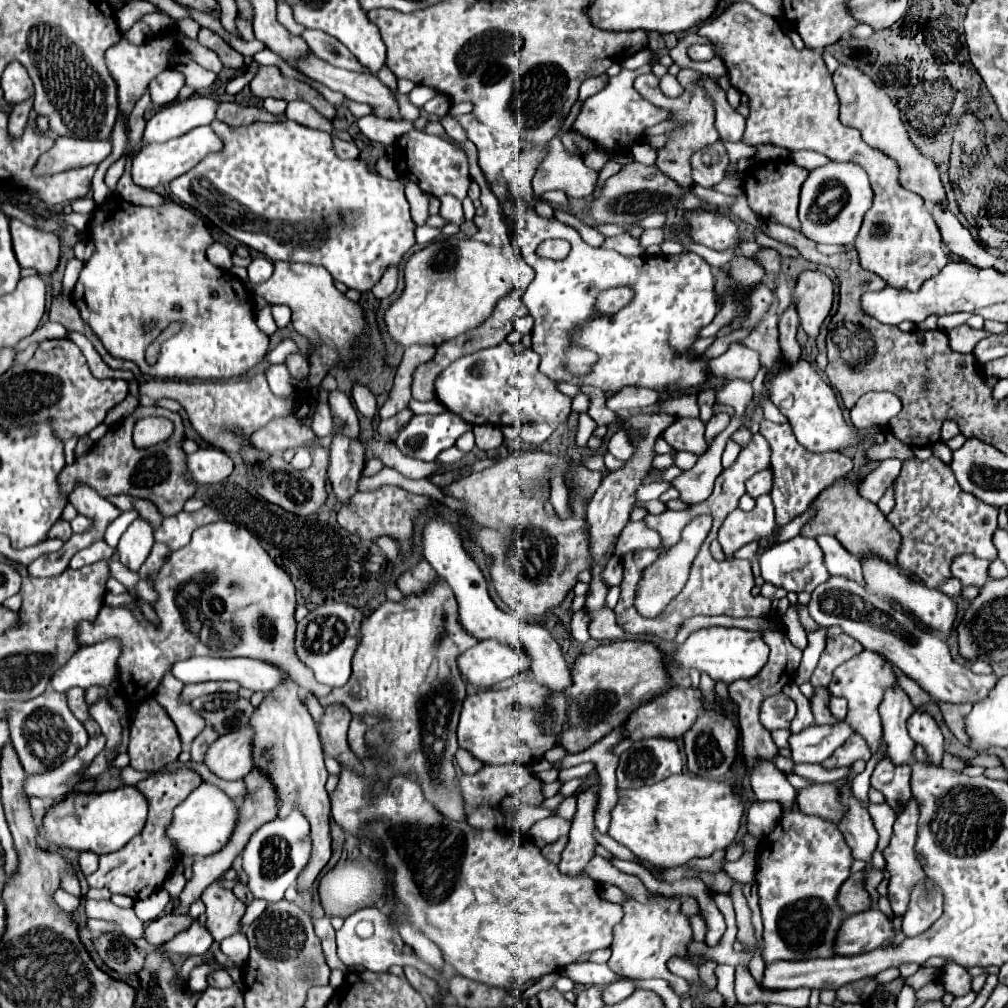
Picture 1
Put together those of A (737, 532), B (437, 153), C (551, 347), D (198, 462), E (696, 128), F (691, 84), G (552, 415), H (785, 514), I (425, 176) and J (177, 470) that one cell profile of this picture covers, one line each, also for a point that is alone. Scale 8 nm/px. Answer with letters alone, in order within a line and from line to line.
A
B I
C
D
E F
G
H
J

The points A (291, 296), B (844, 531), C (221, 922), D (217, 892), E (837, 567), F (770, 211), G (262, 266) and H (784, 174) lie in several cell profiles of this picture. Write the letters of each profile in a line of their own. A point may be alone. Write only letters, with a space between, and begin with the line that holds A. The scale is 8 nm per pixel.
A
B
C D
E
F H
G

